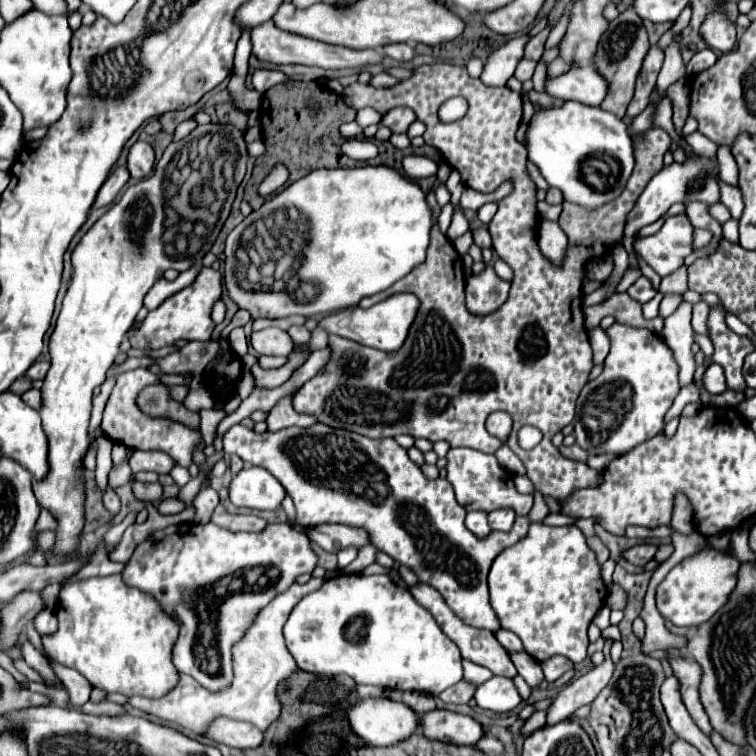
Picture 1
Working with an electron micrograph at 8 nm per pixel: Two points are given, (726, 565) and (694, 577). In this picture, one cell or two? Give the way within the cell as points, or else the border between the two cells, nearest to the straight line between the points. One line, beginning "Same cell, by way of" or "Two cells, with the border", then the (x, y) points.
Same cell, by way of (710, 567)

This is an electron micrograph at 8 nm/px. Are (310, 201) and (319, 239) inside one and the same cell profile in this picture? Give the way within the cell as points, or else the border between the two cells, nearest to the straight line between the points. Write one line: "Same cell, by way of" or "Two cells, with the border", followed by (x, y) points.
Same cell, by way of (324, 220)

